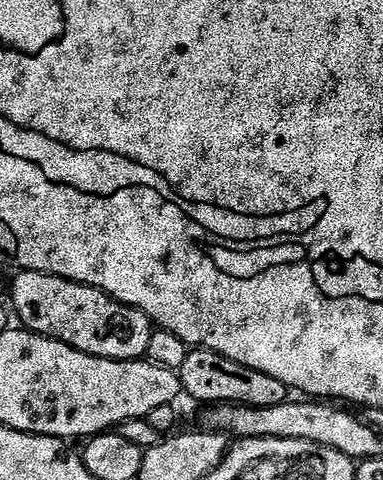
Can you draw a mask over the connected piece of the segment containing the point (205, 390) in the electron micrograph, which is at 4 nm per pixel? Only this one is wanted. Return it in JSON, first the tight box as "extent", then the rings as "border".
{"extent":[177,350,289,407],"border":[[[188,350],[185,365],[181,365],[177,374],[183,382],[182,394],[202,405],[230,403],[241,407],[272,407],[289,399],[289,388],[277,381],[277,377],[257,373],[257,369],[249,369],[249,365],[237,365],[237,361],[229,361],[229,357],[221,357],[216,351]]]}

